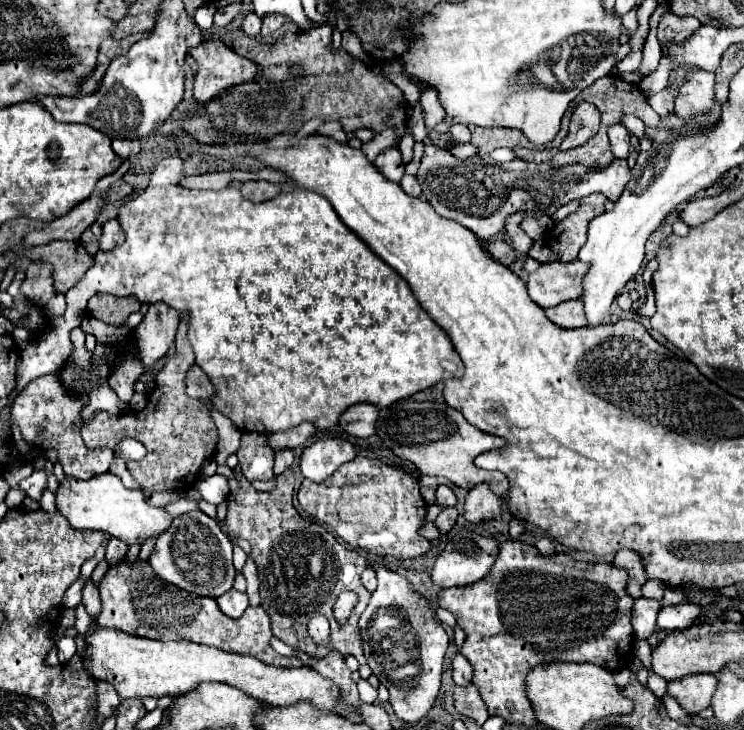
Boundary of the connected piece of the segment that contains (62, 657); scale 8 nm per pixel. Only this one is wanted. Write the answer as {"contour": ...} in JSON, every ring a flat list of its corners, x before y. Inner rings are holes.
{"contour":[[64,636,56,642,57,656,61,664,66,665,76,651,76,644,73,637]]}

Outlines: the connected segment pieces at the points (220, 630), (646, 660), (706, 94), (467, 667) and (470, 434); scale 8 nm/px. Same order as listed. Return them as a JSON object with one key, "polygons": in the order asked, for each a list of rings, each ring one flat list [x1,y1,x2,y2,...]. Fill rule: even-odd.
{"polygons":[[[122,561,110,567,108,573,100,581,100,599,102,599,102,613,98,615,100,627,116,627,136,637,152,637,152,639,162,639,162,641,186,639,186,641,194,641,202,645,212,645,222,651,254,655,260,661,276,665,276,667,280,665,300,667,302,665,300,659,282,657,272,649,270,617,262,607,248,607,240,619,230,619,218,609,218,603,214,599,190,595,186,591,178,591,176,587,170,587,168,583,162,583,150,571,148,563,136,561,134,565,126,565],[160,607,164,611,162,615,160,615],[190,611,194,613,190,615]],[[646,639,637,640,634,643,634,655,642,661,646,668,651,668,651,653,651,647]],[[694,71,686,77,682,83,682,89,678,93,676,103,676,115,680,119,690,119,696,115,708,113,716,99,714,99,714,73,708,71]],[[460,653,452,661,452,675,454,675,456,685,466,685,472,681,472,665]],[[402,399,380,411,376,433,400,459,412,461,418,467,420,475,442,475,464,489,472,489,474,485,486,481,490,483,492,491,496,491,496,495,502,495,508,489,508,479,504,477,504,473,484,471,474,465,474,459,480,453,502,447,506,441,502,437,476,429,464,419,460,411,446,403]]]}

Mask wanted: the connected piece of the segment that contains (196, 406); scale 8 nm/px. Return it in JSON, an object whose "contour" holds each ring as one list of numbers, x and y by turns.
{"contour":[[186,315,176,333,176,353,156,375,156,387,148,395,148,405,142,411,124,411,112,415,106,411,96,413,94,419,82,425,82,439,86,447,114,447,120,439,132,437,146,447,146,457,128,461,130,475,144,487,144,491,184,491,198,481,200,467,216,453,218,431,212,421,210,409,200,399,186,395,186,373,194,365,194,353,186,339]]}

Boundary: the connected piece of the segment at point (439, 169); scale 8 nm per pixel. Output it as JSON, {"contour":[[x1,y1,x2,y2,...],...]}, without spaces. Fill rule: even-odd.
{"contour":[[426,145,416,177,422,187,422,197,436,209,438,215,458,221,460,225,470,229,480,241,488,241,490,237,504,231,506,219,514,213,524,213,526,217,530,215,552,217,558,211,558,207,596,191,616,201,622,195,632,173,628,169,626,159,614,159,612,165,606,167,606,171,594,171,580,163,556,169,548,163,536,165,524,159,514,159,508,163,494,163,494,161,486,163,480,157,456,159,446,149],[526,175,542,175,542,177,530,179]]}

